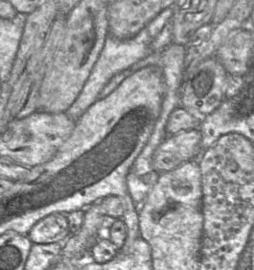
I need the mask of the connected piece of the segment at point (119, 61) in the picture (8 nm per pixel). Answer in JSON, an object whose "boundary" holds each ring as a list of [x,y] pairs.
{"boundary":[[[147,26],[127,40],[107,35],[88,79],[66,114],[76,122],[98,100],[98,95],[113,76],[129,69],[151,53]]]}

